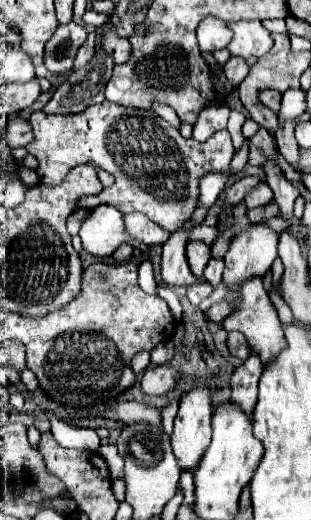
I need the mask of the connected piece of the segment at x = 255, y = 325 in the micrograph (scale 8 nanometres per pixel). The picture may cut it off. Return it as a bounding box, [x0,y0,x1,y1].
[223,278,285,364]

